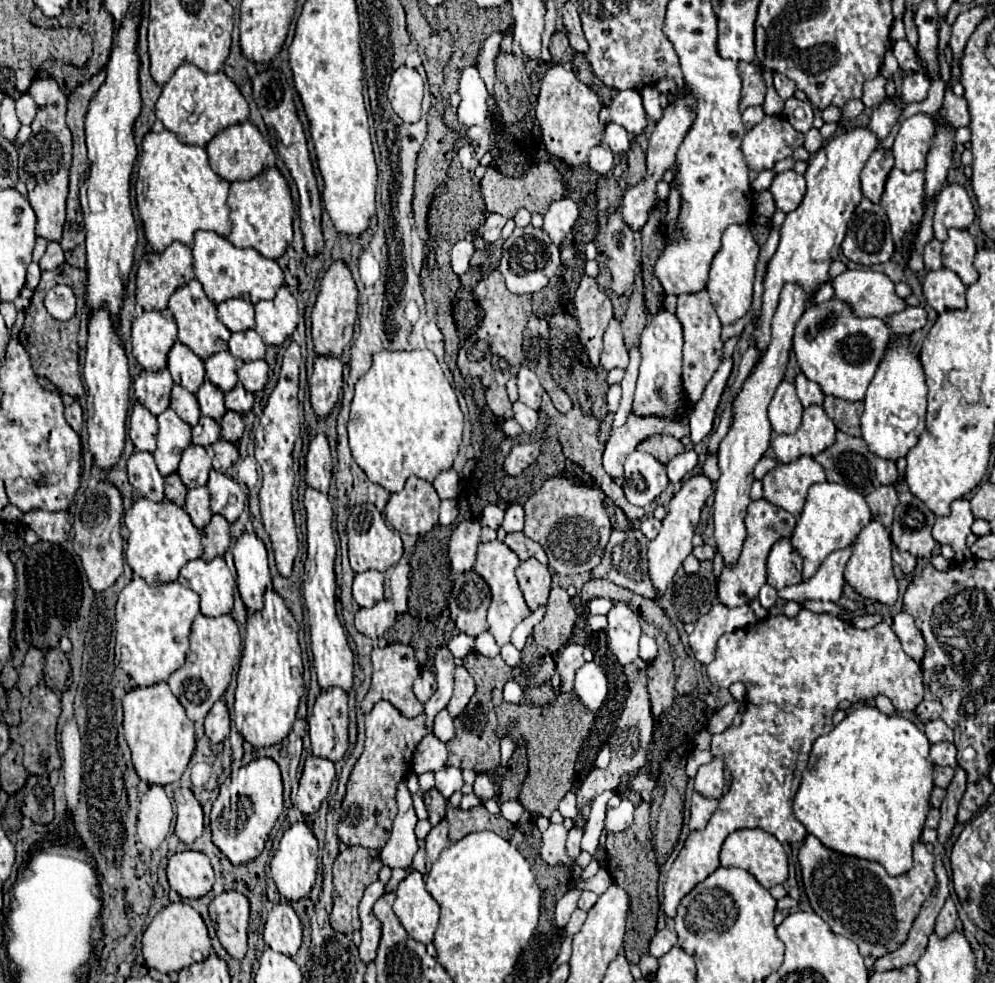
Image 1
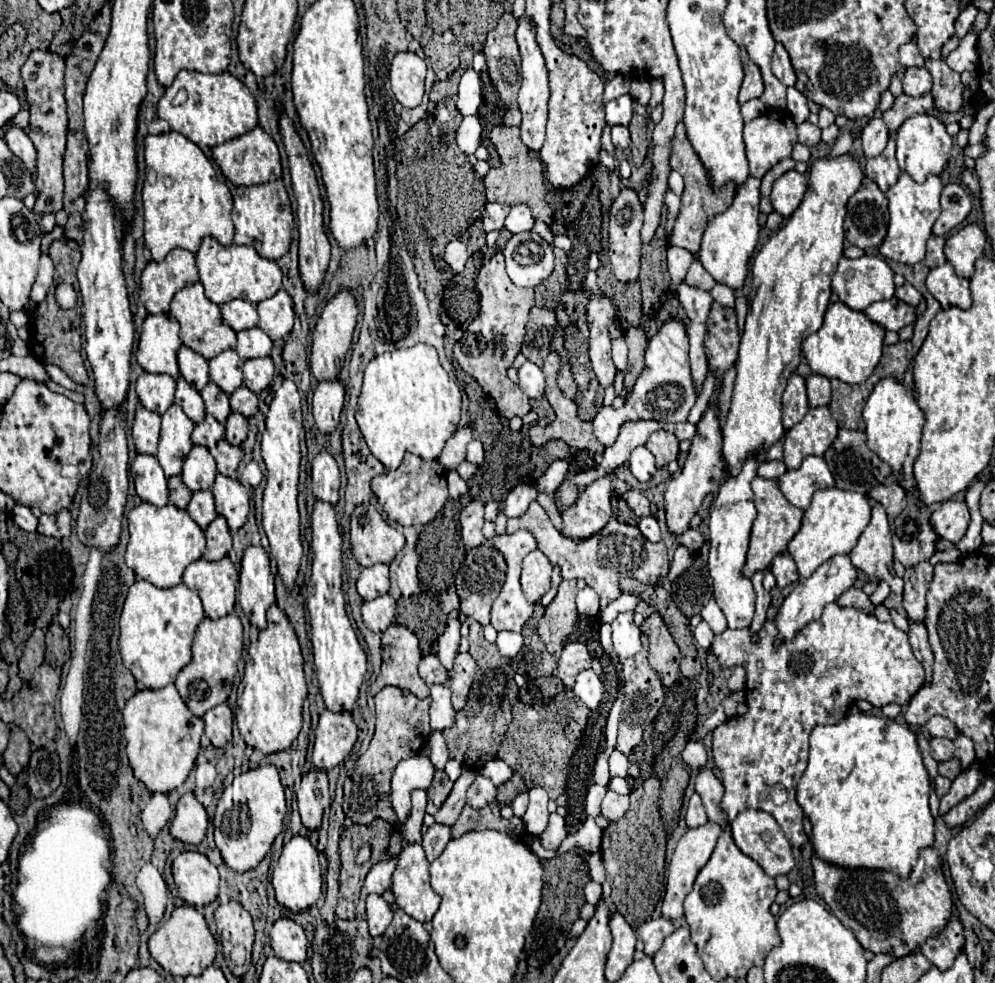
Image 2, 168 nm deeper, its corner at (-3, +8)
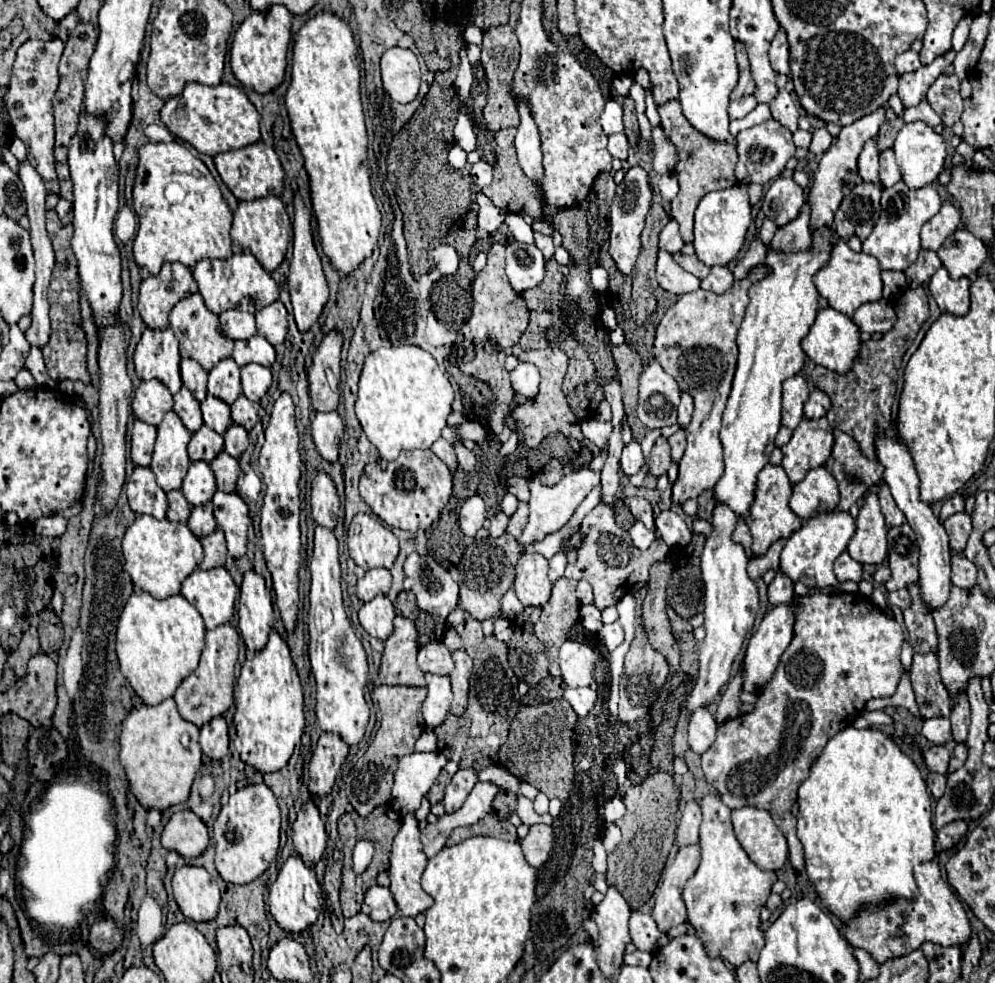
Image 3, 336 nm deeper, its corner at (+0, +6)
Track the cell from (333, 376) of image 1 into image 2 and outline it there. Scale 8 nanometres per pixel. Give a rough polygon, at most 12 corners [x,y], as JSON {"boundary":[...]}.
{"boundary":[[320,382],[312,398],[318,430],[328,436],[340,424],[344,386]]}

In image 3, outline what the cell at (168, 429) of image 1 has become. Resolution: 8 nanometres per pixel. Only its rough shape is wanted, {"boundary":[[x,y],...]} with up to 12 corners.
{"boundary":[[169,410],[157,426],[151,462],[165,492],[179,488],[191,464],[191,432]]}

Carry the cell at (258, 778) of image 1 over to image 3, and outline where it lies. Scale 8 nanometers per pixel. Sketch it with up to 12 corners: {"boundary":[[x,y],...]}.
{"boundary":[[265,784],[239,788],[213,824],[225,882],[259,878],[279,852]]}

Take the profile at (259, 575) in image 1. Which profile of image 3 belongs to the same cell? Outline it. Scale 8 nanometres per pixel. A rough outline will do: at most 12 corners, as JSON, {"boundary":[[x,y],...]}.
{"boundary":[[243,576],[237,614],[247,648],[259,652],[273,602],[263,576]]}

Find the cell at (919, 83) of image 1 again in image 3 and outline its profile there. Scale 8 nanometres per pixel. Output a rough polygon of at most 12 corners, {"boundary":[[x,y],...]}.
{"boundary":[[955,50],[899,76],[905,108],[925,100],[929,86],[955,60]]}

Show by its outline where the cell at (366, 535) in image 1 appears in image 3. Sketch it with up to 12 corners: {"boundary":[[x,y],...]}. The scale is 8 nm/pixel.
{"boundary":[[373,516],[347,530],[349,556],[363,570],[391,568],[399,540]]}

